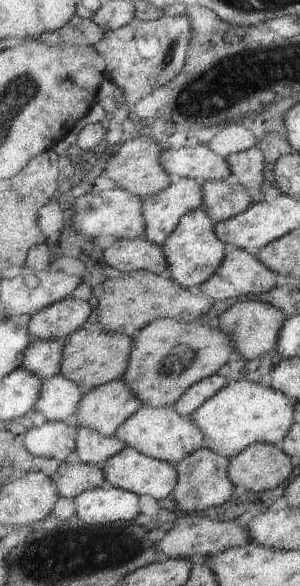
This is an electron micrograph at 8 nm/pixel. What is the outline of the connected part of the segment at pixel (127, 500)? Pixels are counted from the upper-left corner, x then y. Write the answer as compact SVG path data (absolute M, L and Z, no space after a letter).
M109 485L74 498L77 518L89 526L116 524L118 520L133 522L142 513L140 502L138 494Z

